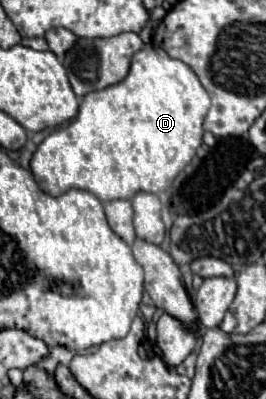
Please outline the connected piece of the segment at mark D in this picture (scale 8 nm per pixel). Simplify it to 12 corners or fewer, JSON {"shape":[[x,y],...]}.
{"shape":[[145,46],[37,146],[49,196],[163,192],[209,94]]}

